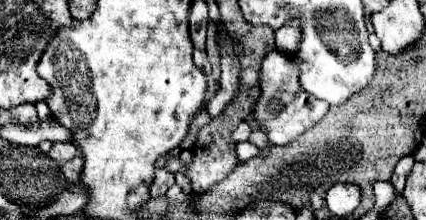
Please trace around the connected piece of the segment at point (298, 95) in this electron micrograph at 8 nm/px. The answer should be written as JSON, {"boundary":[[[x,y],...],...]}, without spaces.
{"boundary":[[[270,51],[264,57],[260,65],[260,97],[252,105],[252,119],[268,135],[270,143],[286,145],[294,141],[300,133],[316,125],[326,115],[326,111],[328,111],[326,101],[320,101],[300,89],[298,67],[290,57],[278,51]]]}

